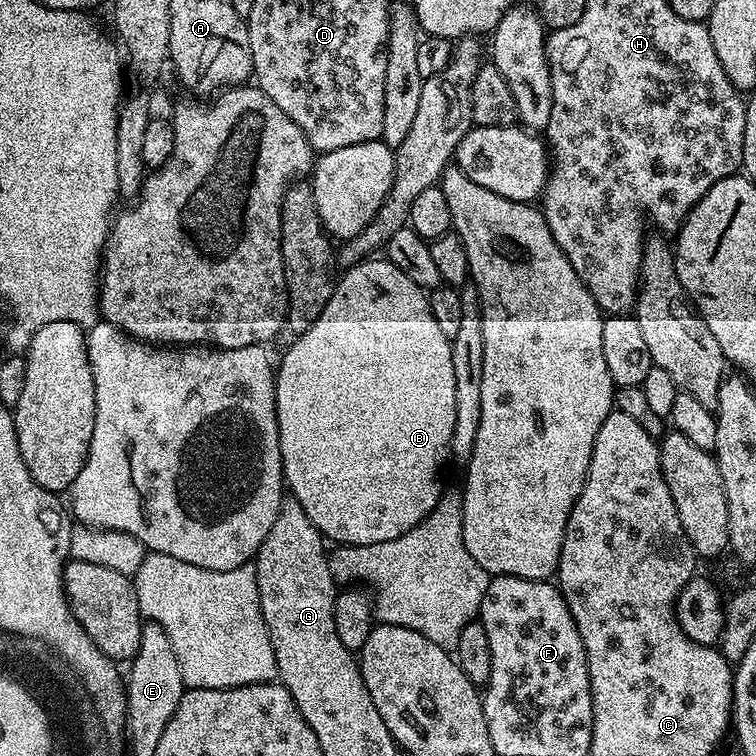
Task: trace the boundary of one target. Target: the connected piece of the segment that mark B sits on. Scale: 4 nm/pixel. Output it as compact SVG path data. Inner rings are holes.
M365 258L358 264L351 265L344 277L335 281L330 302L318 314L318 322L306 330L306 334L295 337L292 345L278 360L275 369L276 378L276 421L280 435L280 453L287 491L291 499L296 500L302 510L306 510L306 518L314 522L320 535L337 545L373 544L387 542L398 538L407 531L414 530L435 510L440 500L440 471L444 463L449 463L452 451L452 435L454 434L454 362L452 361L452 341L442 334L438 321L430 310L425 289L418 287L398 266L394 266L386 258Z

